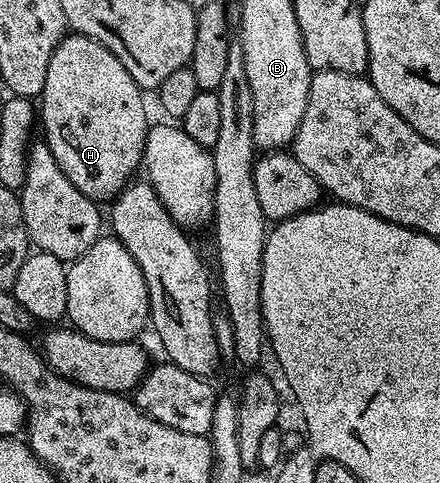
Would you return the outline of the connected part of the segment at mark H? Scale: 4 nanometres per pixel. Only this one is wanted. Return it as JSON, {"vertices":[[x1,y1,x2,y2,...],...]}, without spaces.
{"vertices":[[71,32,62,38,56,51,52,51,40,98,40,129,46,132,44,144,52,151,52,159,60,163,60,171,68,175,72,187,96,203,113,202,131,184,133,173,139,172,143,164,148,120,142,97,143,90,138,88,132,75,128,75,128,67,96,39]]}

